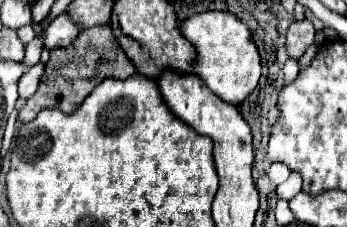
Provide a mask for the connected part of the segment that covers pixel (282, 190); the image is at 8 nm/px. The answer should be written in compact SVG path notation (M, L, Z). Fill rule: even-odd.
M291 172L291 176L283 184L277 186L277 198L287 200L287 202L293 200L293 196L299 192L301 192L301 176L297 172Z

